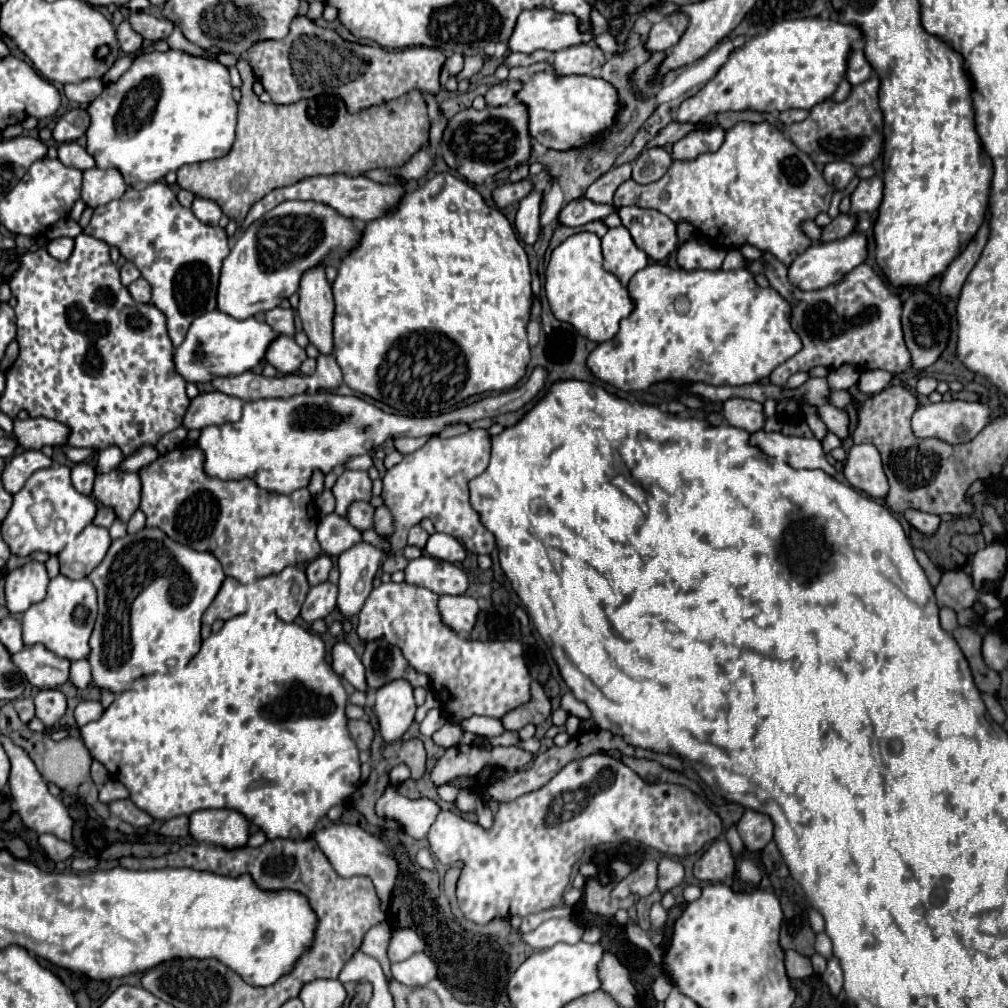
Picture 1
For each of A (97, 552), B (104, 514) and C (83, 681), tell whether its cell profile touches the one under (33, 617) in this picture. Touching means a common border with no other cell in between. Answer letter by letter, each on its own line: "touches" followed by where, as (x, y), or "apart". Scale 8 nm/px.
A: touches (71, 577)
B: apart
C: touches (78, 659)

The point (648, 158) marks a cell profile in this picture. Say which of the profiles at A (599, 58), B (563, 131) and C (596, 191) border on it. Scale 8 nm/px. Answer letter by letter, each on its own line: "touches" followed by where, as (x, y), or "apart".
A: apart
B: apart
C: touches (632, 170)

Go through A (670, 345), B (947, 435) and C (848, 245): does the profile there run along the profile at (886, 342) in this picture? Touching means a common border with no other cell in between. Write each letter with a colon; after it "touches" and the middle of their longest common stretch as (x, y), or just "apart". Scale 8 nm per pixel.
A: touches (789, 326)
B: apart
C: touches (821, 287)

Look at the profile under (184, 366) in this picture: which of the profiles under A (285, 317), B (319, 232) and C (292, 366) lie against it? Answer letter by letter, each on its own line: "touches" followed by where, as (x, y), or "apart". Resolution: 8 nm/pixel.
A: touches (269, 325)
B: touches (236, 317)
C: touches (269, 345)

